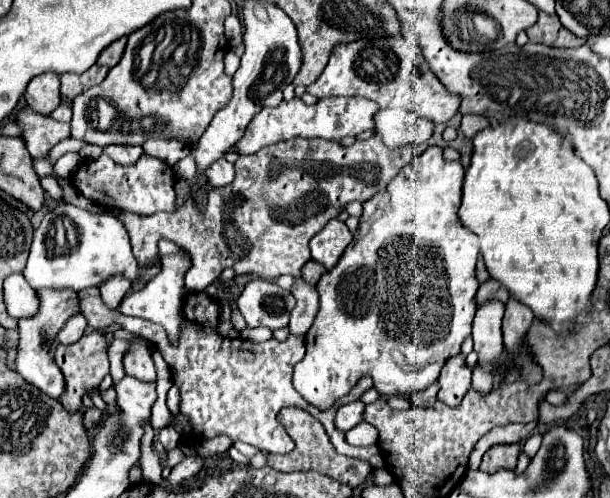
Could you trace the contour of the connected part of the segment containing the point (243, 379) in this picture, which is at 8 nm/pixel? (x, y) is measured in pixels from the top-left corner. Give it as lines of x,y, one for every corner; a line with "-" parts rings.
89,287
81,291
79,299
81,299
81,311
87,319
89,329
105,333
111,327
121,327
125,331
131,331
135,335
149,339
149,343
153,343
161,351
163,359
171,367
173,383
179,387
179,393
181,393
179,411
187,415
193,423
191,439
211,439
217,435
227,435
233,441
249,443
265,453
291,453
293,439
277,421
277,413
283,407
293,405
293,407
311,411
311,415
323,423
337,453
345,457
353,457
353,459
363,459
375,469
385,467
385,457
377,445
353,447
345,441
345,433
335,429
333,425
333,415
337,407
341,407
343,403
357,401
363,395
363,391
373,387
373,381
369,379
369,375
361,377
361,381
355,383
355,387
351,387
349,395
341,397
339,403
335,403
333,407
325,411
313,407
295,391
291,377
293,377
293,367
305,355
305,335
289,335
285,341
269,339
263,343
251,343
247,339
227,339
217,333
209,335
201,327
189,323
189,325
181,325
179,343
173,345
169,343
169,337
161,325
151,323
141,317
127,317
115,309
109,309
99,295
99,287

